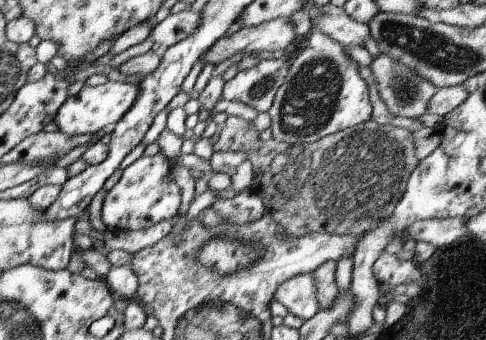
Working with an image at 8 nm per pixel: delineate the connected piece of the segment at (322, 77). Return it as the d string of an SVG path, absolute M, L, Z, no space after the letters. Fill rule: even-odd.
M309 32L301 50L289 58L289 64L287 78L269 108L271 140L289 146L315 144L325 136L333 136L371 120L369 90L357 74L357 62L353 62L327 34Z

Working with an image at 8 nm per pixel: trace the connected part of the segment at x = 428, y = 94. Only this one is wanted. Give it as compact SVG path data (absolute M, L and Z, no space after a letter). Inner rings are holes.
M387 52L377 54L371 64L369 64L375 88L379 98L385 102L387 112L391 116L401 116L401 118L419 118L421 114L427 112L427 104L433 98L433 94L439 90L435 84L431 84L427 78L419 76L411 66L405 66L403 62L395 60L393 56L389 56Z

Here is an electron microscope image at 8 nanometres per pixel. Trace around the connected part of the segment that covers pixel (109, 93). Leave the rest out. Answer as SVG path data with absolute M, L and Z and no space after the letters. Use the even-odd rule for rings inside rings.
M105 82L103 86L89 86L81 88L75 96L69 96L59 110L55 112L53 122L57 124L57 132L63 132L67 136L95 136L103 126L107 124L117 124L121 116L133 106L137 98L139 86L133 84L123 84L123 82Z

